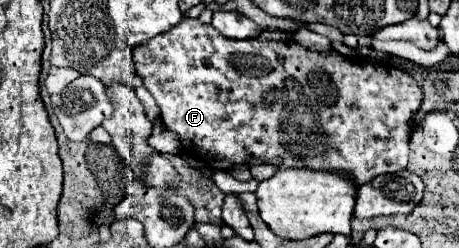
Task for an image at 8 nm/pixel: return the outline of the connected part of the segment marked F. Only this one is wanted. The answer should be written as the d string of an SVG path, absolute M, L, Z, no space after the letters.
M184 16L174 28L134 48L136 72L160 106L168 130L180 136L186 154L196 154L208 168L224 170L234 164L276 164L278 168L348 170L356 184L378 174L402 172L408 164L412 118L422 104L416 80L384 62L352 60L340 52L312 52L298 42L230 40L212 24Z

